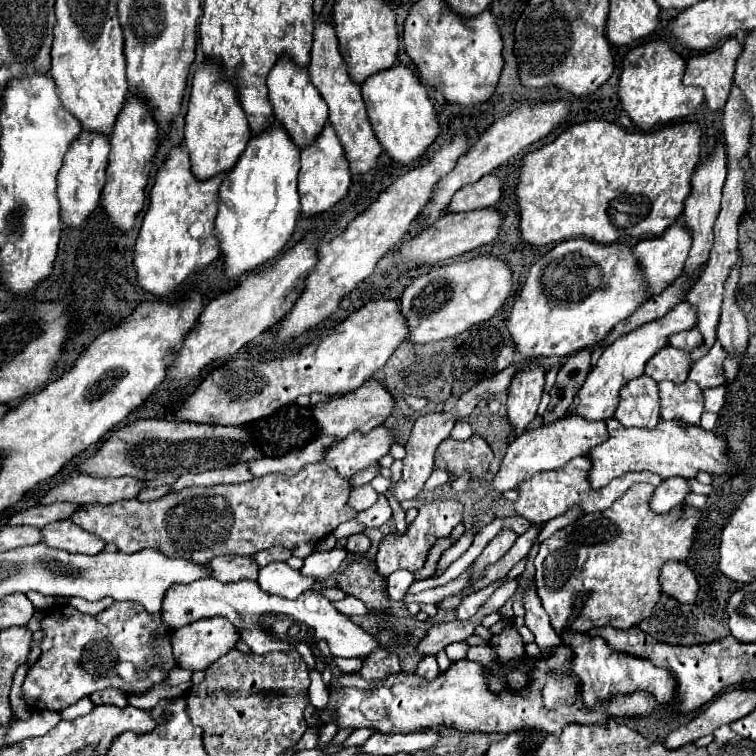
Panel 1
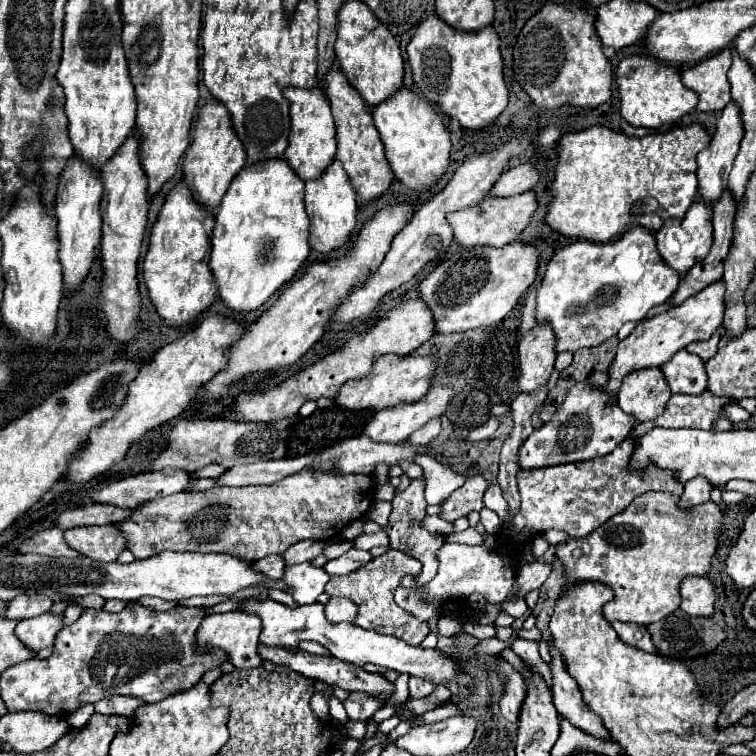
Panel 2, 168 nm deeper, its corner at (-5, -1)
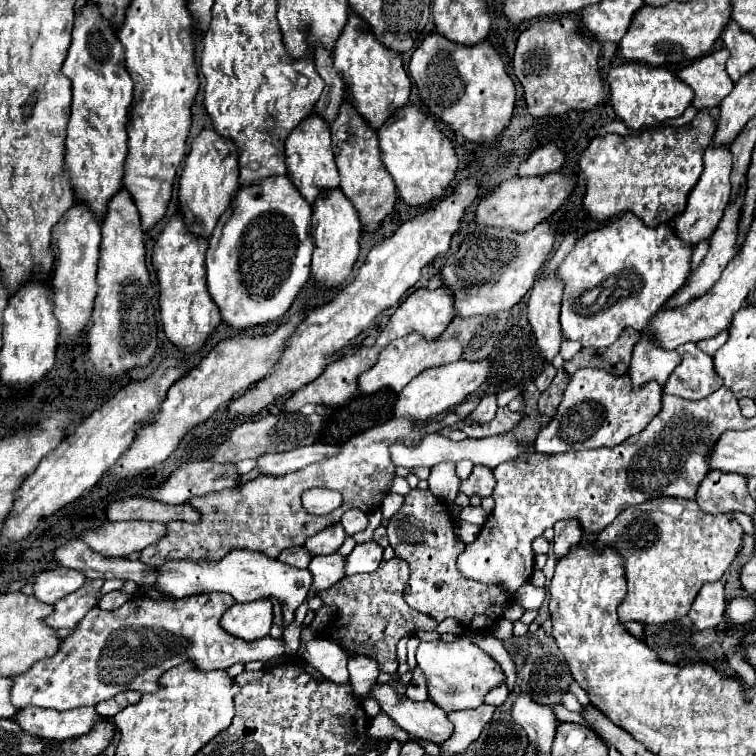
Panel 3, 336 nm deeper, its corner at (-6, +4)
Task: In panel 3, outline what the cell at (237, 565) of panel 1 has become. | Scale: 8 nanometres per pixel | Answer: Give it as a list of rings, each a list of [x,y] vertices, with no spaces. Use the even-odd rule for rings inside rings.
[[[299,546],[299,548],[293,548],[293,550],[285,550],[279,556],[281,562],[285,562],[289,566],[295,566],[295,568],[307,568],[309,562],[311,562],[311,558],[313,556],[309,554],[309,550],[305,546]]]

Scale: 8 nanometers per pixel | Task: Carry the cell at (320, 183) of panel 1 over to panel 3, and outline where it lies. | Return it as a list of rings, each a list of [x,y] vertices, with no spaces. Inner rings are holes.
[[[339,188],[329,192],[325,198],[319,198],[313,204],[311,228],[313,228],[315,246],[317,246],[313,250],[313,262],[311,262],[311,274],[313,274],[315,286],[319,286],[321,290],[337,288],[349,278],[349,274],[357,262],[359,236],[361,236],[359,216],[355,214],[353,204],[345,198],[345,194]]]

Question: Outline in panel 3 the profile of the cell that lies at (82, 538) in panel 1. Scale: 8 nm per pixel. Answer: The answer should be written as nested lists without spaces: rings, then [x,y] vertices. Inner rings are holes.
[[[107,522],[97,530],[89,530],[81,534],[81,540],[97,550],[103,556],[129,556],[131,552],[143,550],[149,544],[155,544],[167,534],[167,526],[163,522]]]

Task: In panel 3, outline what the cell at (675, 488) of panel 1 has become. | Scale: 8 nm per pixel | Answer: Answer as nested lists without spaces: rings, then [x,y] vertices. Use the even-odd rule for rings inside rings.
[[[711,470],[703,484],[699,486],[699,494],[695,498],[699,508],[709,514],[727,514],[727,512],[743,512],[747,516],[755,514],[755,500],[747,490],[747,476]]]

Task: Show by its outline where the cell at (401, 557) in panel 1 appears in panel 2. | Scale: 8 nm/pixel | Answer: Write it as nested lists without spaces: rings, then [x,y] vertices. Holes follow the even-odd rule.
[[[482,475],[468,477],[462,487],[458,487],[442,505],[440,505],[440,517],[444,521],[454,523],[460,517],[466,517],[470,511],[480,511],[484,507],[482,495],[488,487],[488,481]]]

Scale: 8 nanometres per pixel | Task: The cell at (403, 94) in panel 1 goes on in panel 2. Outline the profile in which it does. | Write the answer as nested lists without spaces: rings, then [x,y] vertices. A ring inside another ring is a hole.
[[[400,87],[392,97],[372,107],[372,117],[376,129],[380,131],[386,149],[386,159],[390,161],[394,177],[400,179],[408,189],[430,189],[430,185],[444,175],[452,147],[450,133],[438,117],[434,103],[426,101],[412,89]]]

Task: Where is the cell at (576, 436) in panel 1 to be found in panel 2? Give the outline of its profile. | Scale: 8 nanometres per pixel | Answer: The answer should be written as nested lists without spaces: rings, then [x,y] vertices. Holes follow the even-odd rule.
[[[586,385],[574,387],[570,395],[564,399],[564,403],[558,407],[558,411],[552,415],[552,419],[544,423],[540,429],[534,429],[534,433],[522,443],[518,451],[520,469],[554,467],[610,453],[618,443],[622,443],[630,435],[636,423],[634,419],[630,419],[630,415],[622,413],[622,409],[616,403],[606,405],[606,401],[608,393],[602,393],[602,389]]]

